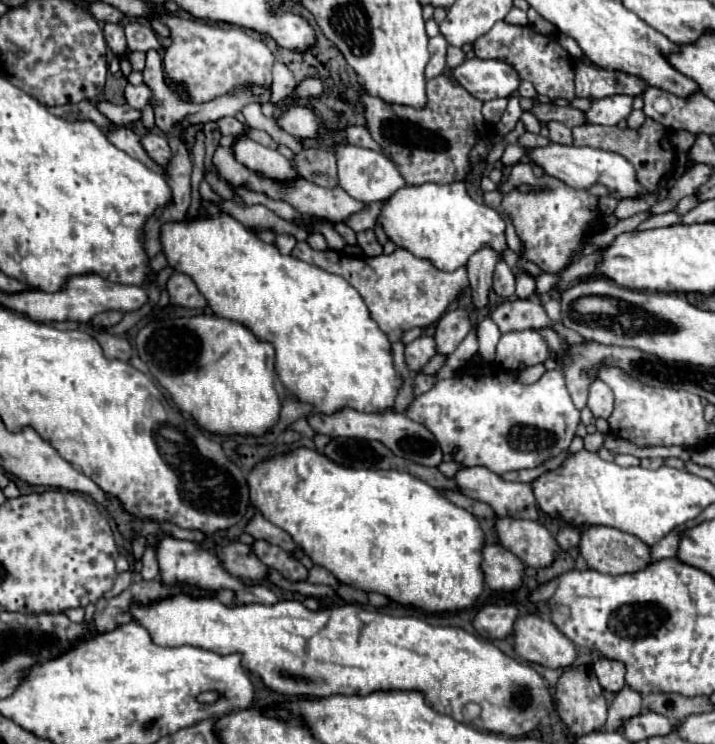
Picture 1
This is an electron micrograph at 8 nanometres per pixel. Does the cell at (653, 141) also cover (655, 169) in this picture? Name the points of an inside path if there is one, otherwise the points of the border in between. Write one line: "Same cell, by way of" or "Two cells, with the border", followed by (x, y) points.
Same cell, by way of (660, 165)

